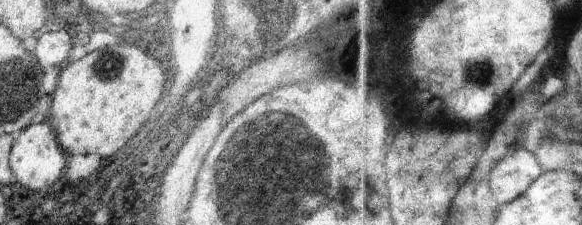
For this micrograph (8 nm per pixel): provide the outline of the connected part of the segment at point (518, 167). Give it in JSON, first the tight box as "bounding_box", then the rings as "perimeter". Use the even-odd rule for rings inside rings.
{"bounding_box":[492,148,543,206],"perimeter":[[[519,148],[492,172],[492,190],[502,206],[512,204],[543,174],[538,158],[529,150]]]}

